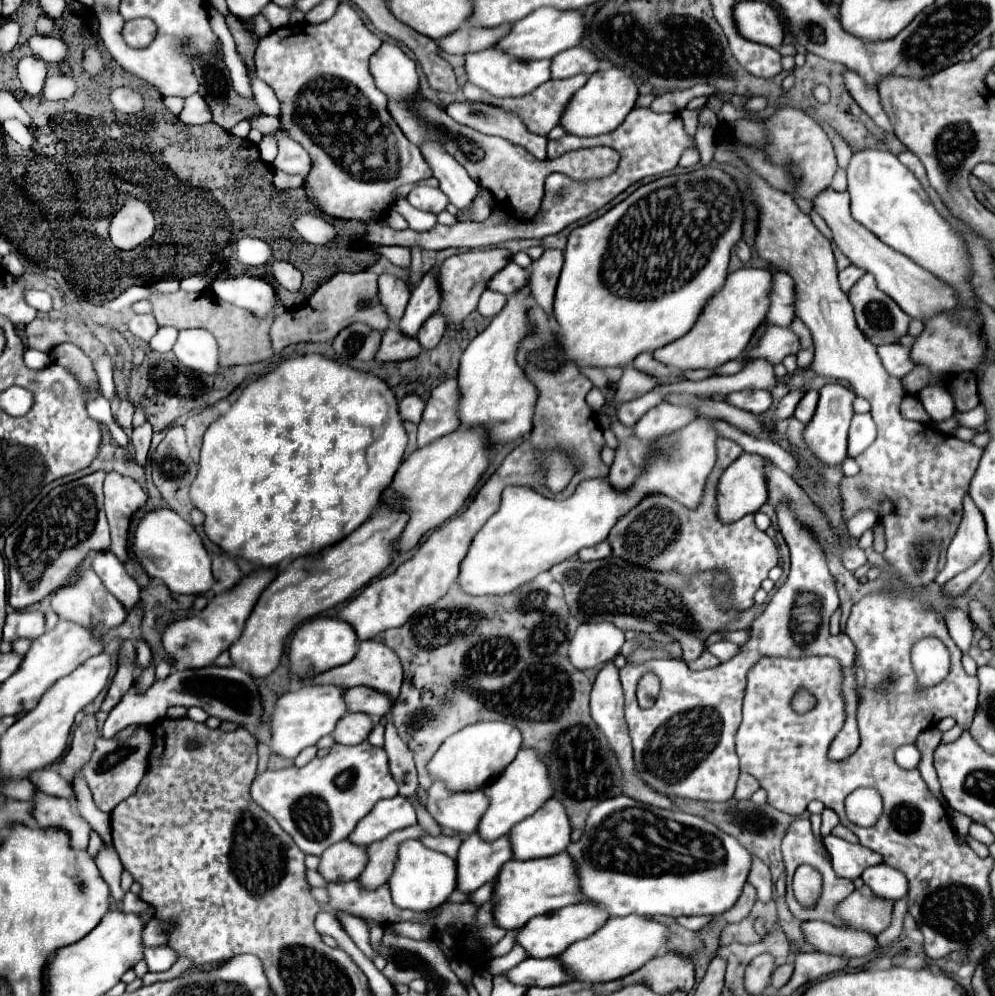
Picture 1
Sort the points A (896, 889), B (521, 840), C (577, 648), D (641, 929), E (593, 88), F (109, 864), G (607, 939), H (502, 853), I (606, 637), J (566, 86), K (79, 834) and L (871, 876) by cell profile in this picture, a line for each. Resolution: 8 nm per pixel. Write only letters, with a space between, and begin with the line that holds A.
A L
B
C I
D G
E
F
H
J
K

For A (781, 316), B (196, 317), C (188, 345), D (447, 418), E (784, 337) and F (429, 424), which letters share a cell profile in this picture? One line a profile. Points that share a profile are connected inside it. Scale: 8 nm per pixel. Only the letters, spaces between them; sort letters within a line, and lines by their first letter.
A
B
C
D F
E

